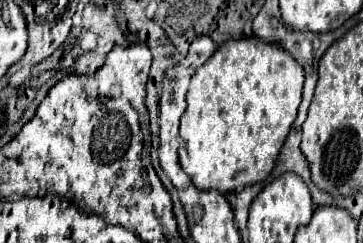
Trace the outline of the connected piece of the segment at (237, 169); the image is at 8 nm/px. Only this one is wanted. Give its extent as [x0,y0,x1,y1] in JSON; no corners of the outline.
[178,36,304,194]

